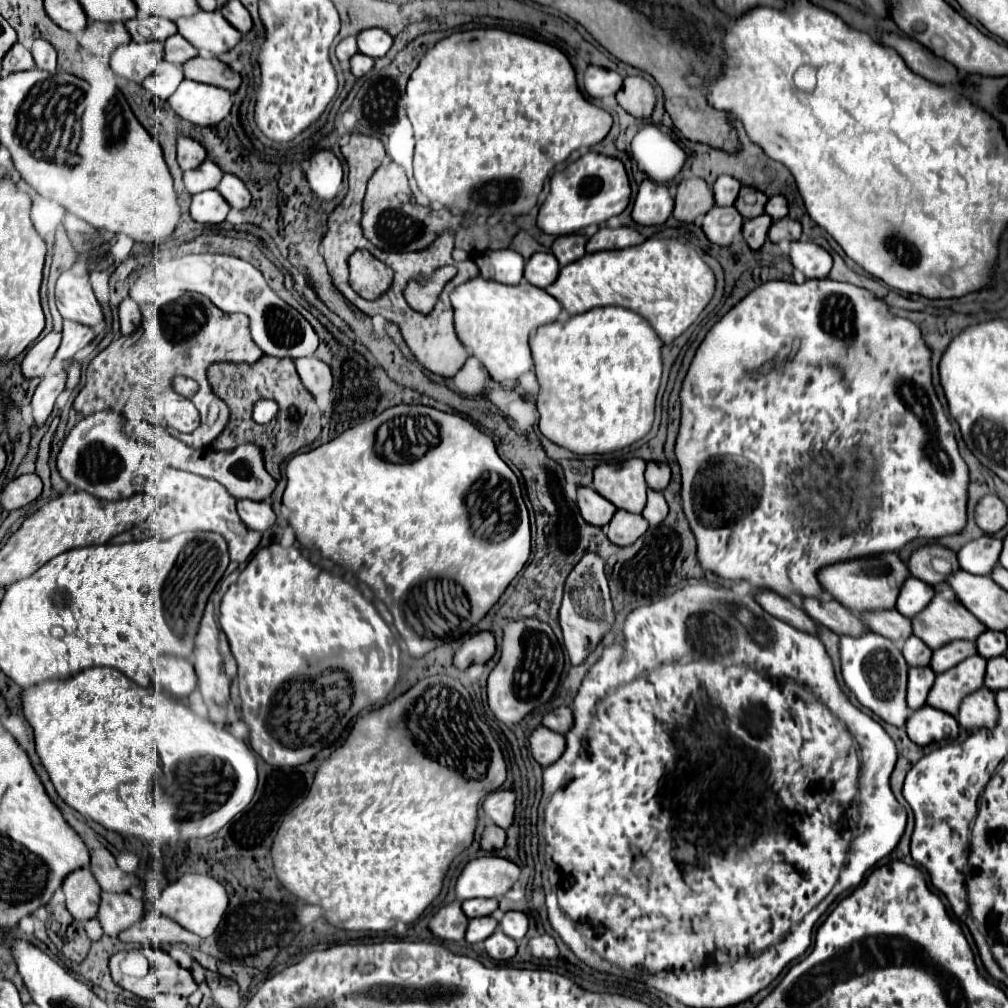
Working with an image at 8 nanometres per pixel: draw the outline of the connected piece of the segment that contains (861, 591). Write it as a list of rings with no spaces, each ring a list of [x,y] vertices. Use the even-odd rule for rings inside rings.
[[[885,553],[885,555],[871,555],[855,561],[829,565],[819,573],[819,581],[825,587],[825,591],[833,595],[833,599],[837,599],[841,605],[851,609],[853,613],[861,615],[867,611],[893,609],[897,603],[897,595],[909,575],[911,573],[907,565],[899,559],[897,553]]]

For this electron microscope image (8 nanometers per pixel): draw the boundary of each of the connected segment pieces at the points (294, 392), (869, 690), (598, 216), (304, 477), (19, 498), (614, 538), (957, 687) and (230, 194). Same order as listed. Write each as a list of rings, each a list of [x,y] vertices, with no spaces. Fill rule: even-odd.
[[[267,357],[247,365],[247,363],[211,363],[207,369],[207,379],[213,393],[227,403],[229,407],[229,423],[221,431],[221,435],[211,443],[213,449],[231,449],[241,443],[255,443],[263,451],[265,467],[273,479],[279,479],[279,465],[283,459],[293,455],[305,445],[311,445],[321,433],[321,413],[309,391],[305,391],[295,363],[291,359]],[[259,399],[273,399],[279,405],[277,415],[267,425],[257,425],[251,417],[251,409]]]
[[[869,631],[861,637],[841,637],[841,673],[847,683],[847,687],[855,693],[859,703],[867,709],[871,709],[877,717],[881,717],[885,723],[895,727],[905,727],[911,709],[905,701],[907,691],[907,671],[909,665],[905,663],[899,647],[895,647],[893,641]]]
[[[589,151],[551,177],[551,193],[539,209],[537,225],[549,235],[569,235],[623,213],[629,197],[631,187],[623,163],[617,157]]]
[[[425,405],[389,407],[381,415],[347,429],[337,439],[307,453],[297,453],[289,459],[285,471],[287,489],[283,493],[283,505],[291,511],[289,525],[301,547],[319,551],[323,559],[339,563],[347,571],[353,571],[359,581],[367,583],[375,597],[391,611],[395,629],[407,643],[411,657],[423,657],[477,625],[529,561],[531,529],[519,479],[497,455],[493,439],[459,415],[447,415]],[[425,415],[437,423],[439,443],[427,447],[423,453],[421,445],[425,443],[421,437],[425,429],[421,429],[421,419]],[[427,575],[443,575],[459,583],[463,587],[459,599],[461,603],[467,601],[469,607],[449,607],[443,603],[441,609],[439,605],[429,605],[427,597],[423,597],[421,623],[415,629],[405,619],[399,601],[409,587]]]
[[[35,473],[21,475],[13,481],[9,481],[3,489],[3,495],[1,495],[3,509],[13,511],[23,505],[29,505],[31,501],[35,501],[41,495],[41,487],[43,487],[43,483]]]
[[[619,509],[613,515],[611,523],[605,527],[605,533],[611,543],[625,547],[629,543],[635,543],[647,531],[647,527],[649,523],[643,519],[643,515],[635,515],[635,513]]]
[[[973,655],[955,665],[953,669],[937,675],[935,685],[927,697],[927,705],[955,717],[961,699],[983,687],[985,665],[987,659],[981,659],[981,655]]]
[[[229,173],[223,175],[223,179],[219,183],[219,193],[235,209],[247,209],[251,205],[251,193],[249,193],[249,189],[235,175],[229,175]]]

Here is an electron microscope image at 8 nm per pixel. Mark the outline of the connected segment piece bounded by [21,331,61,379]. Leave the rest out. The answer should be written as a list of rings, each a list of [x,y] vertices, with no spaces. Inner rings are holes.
[[[51,331],[47,337],[43,337],[41,341],[37,341],[25,355],[23,363],[21,363],[21,373],[27,379],[35,379],[35,377],[43,377],[47,373],[47,367],[57,351],[61,343],[61,333]]]

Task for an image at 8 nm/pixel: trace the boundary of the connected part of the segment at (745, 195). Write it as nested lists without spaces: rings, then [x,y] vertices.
[[[741,187],[741,193],[737,197],[735,209],[745,217],[745,219],[753,219],[765,213],[765,203],[767,203],[767,195],[753,189],[753,187]]]

